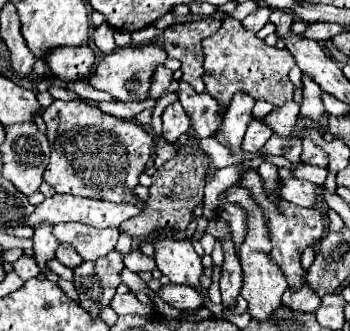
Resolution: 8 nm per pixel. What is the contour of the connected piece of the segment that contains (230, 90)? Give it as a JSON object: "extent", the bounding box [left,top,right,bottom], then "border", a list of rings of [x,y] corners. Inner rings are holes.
{"extent":[203,17,297,107],"border":[[[225,17],[221,31],[205,39],[203,47],[205,47],[203,49],[205,51],[205,73],[203,73],[205,91],[221,105],[229,107],[237,91],[251,95],[255,101],[267,101],[275,107],[281,107],[283,103],[293,101],[295,85],[289,81],[289,71],[297,65],[295,57],[287,49],[269,47],[263,39],[259,39],[251,31],[245,31],[241,21],[233,17]]]}

